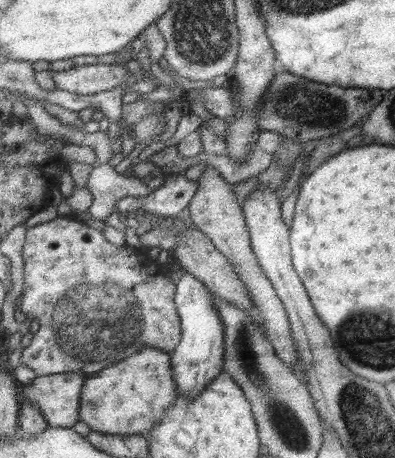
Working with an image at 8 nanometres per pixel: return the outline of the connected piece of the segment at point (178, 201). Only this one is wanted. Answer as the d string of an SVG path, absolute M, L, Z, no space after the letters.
M180 173L166 174L164 183L144 197L126 196L116 206L117 213L132 213L137 209L148 213L172 217L179 214L196 191L195 181L187 179Z

